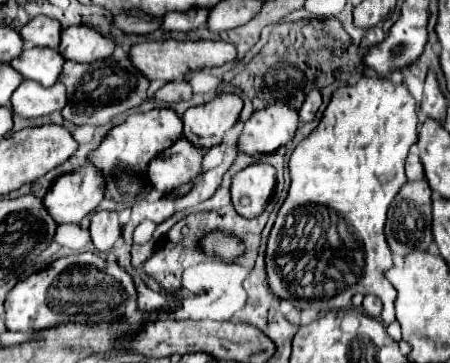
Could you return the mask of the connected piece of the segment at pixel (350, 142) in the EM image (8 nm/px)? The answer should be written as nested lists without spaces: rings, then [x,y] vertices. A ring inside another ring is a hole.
[[[362,76],[358,80],[358,84],[354,86],[344,86],[344,88],[338,88],[332,98],[330,98],[330,104],[326,106],[324,114],[322,114],[322,120],[320,124],[312,130],[312,134],[302,140],[292,156],[290,156],[290,162],[288,162],[288,168],[290,168],[290,178],[292,178],[292,184],[290,184],[290,190],[288,190],[288,198],[284,200],[280,212],[278,212],[278,218],[276,218],[276,224],[270,232],[270,238],[268,238],[268,248],[266,248],[266,274],[268,274],[268,284],[270,288],[276,288],[274,292],[280,296],[280,298],[292,298],[294,300],[294,306],[304,310],[304,308],[334,308],[334,306],[340,306],[340,308],[346,308],[352,300],[354,294],[374,294],[382,300],[382,310],[380,318],[385,325],[394,322],[394,296],[396,296],[396,290],[388,284],[388,280],[384,278],[384,272],[392,266],[392,258],[390,258],[390,248],[386,244],[386,238],[384,238],[384,222],[386,222],[386,212],[388,212],[388,206],[392,202],[392,198],[398,194],[398,190],[404,186],[406,182],[406,174],[404,174],[404,160],[408,156],[408,150],[412,144],[416,144],[416,138],[418,138],[418,116],[416,116],[416,100],[414,96],[410,94],[408,86],[406,84],[400,84],[400,86],[394,86],[394,82],[390,78],[384,78],[384,76]]]

